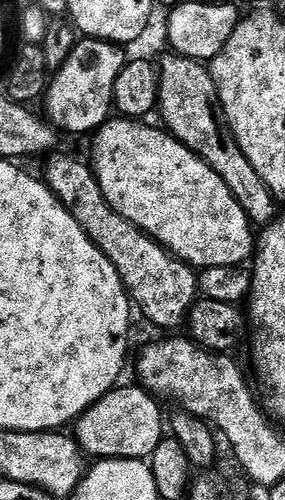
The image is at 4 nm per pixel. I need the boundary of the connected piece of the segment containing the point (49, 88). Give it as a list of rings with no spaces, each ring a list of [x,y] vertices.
[[[84,36],[75,43],[72,51],[68,54],[67,60],[63,62],[59,70],[51,75],[50,81],[46,86],[46,93],[42,98],[45,110],[43,113],[46,115],[47,121],[57,131],[63,132],[65,130],[68,134],[89,133],[88,135],[91,135],[113,117],[112,97],[114,96],[114,80],[118,80],[118,72],[122,72],[126,61],[126,55],[120,50],[123,49],[119,45],[104,42],[101,38]]]

